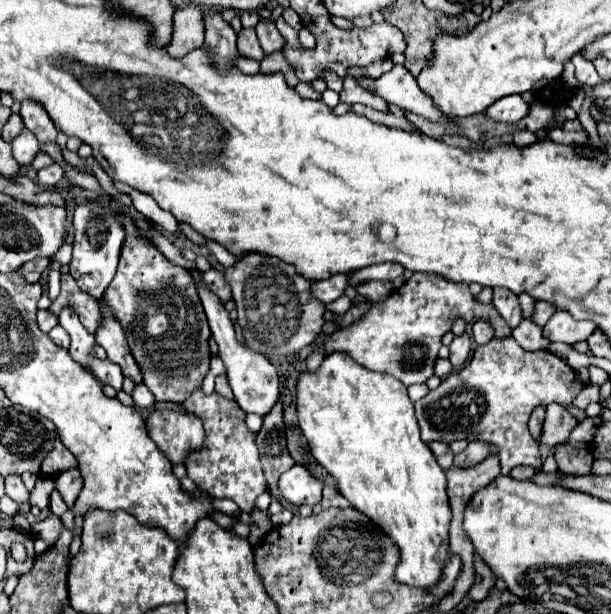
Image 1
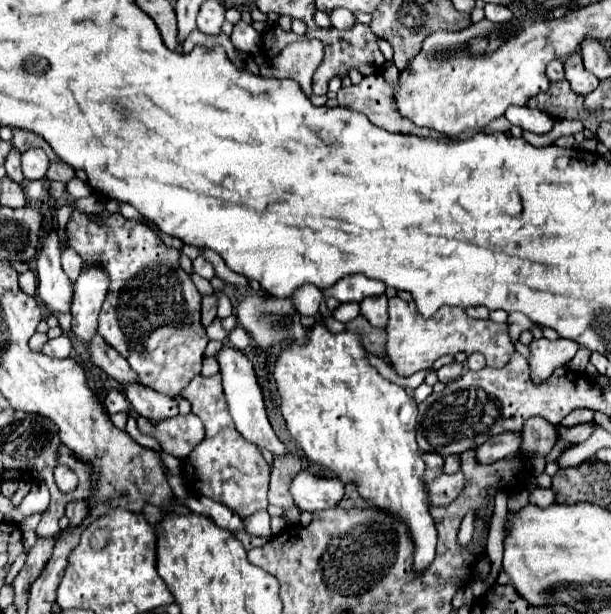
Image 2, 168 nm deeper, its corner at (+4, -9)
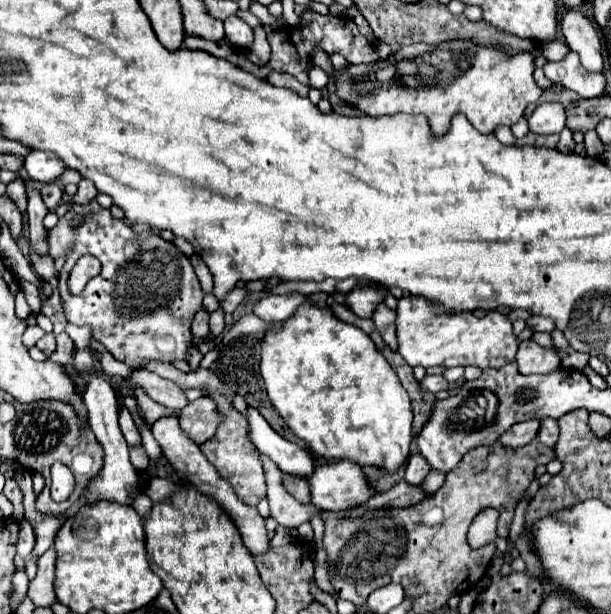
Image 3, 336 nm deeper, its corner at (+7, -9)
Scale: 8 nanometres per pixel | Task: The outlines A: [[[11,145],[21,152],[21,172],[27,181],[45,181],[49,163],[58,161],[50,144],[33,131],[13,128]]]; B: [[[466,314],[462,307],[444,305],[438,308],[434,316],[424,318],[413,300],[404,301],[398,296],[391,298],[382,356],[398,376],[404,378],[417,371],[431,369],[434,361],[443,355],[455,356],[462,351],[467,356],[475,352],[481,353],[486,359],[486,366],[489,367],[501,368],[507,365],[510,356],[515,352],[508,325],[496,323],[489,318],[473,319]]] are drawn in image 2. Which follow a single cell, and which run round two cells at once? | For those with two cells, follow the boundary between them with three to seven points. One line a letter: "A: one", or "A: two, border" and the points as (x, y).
A: two, border (21, 153), (30, 147), (38, 147), (43, 150), (49, 162)
B: one

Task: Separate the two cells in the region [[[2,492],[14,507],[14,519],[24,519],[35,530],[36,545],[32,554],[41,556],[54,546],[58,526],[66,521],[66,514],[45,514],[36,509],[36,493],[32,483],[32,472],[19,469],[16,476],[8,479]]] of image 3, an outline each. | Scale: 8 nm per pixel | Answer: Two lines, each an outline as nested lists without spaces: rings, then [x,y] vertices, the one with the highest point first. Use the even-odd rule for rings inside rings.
[[[19,469],[14,477],[22,490],[22,519],[28,520],[35,530],[36,545],[32,554],[41,556],[54,546],[58,526],[66,521],[66,514],[45,514],[36,509],[36,493],[32,483],[32,472]]]
[[[10,478],[6,481],[2,492],[7,497],[10,504],[14,507],[14,519],[21,519],[24,514],[24,507],[22,506],[22,490],[18,485],[17,480]]]

